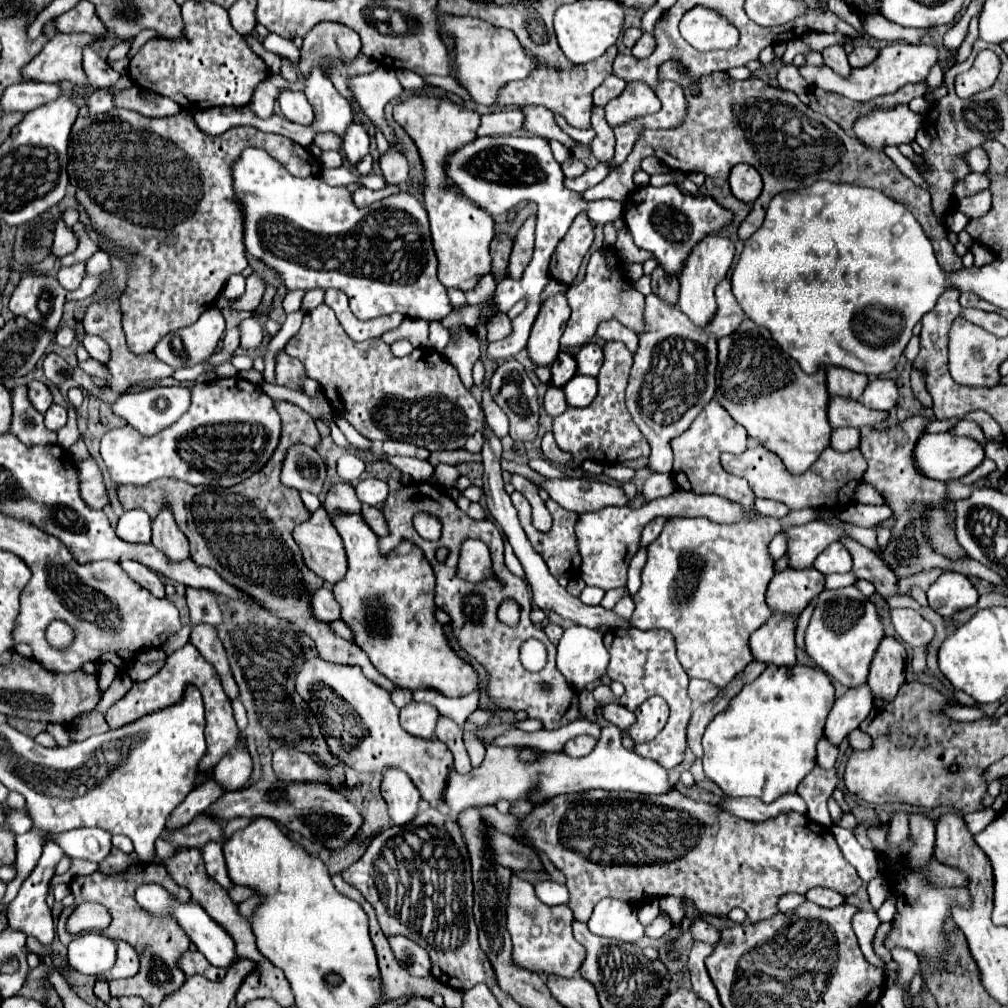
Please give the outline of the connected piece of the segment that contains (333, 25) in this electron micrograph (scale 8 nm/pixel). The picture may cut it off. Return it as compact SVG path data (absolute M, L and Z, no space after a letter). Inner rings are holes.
M321 22L303 38L299 70L307 78L307 70L311 70L311 66L323 68L323 58L353 62L359 54L361 40L355 30L337 22Z

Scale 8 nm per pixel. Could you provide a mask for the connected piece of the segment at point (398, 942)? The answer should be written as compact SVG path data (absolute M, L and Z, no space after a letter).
M393 936L389 938L389 944L395 952L395 958L399 964L411 974L411 976L429 976L431 974L431 960L427 950L413 942L407 936Z

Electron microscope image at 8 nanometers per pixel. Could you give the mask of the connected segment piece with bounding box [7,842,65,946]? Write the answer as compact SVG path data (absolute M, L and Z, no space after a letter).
M47 842L43 846L43 854L39 858L39 864L35 866L35 870L23 880L21 884L21 890L17 894L17 898L7 906L7 918L9 918L9 926L11 928L17 928L17 930L23 930L25 934L29 936L35 936L43 946L51 946L53 944L53 938L55 938L55 928L53 928L53 916L51 916L51 910L47 908L45 904L45 898L47 898L47 890L49 890L49 882L51 878L55 876L55 868L59 864L59 860L63 858L63 850L53 844L53 842Z

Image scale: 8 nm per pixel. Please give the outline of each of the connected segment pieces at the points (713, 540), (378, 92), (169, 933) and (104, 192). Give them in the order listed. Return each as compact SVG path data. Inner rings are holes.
M807 508L795 510L783 520L759 518L757 522L741 524L715 524L707 518L671 518L663 534L649 544L647 564L641 572L641 588L633 594L635 612L631 624L641 630L671 630L677 642L677 658L687 676L725 688L753 660L747 646L749 636L771 618L771 610L765 604L765 590L775 572L773 560L767 554L767 544L775 534L789 526L816 520L819 514L823 514L823 510Z
M381 66L371 74L349 78L349 88L353 90L355 100L361 104L363 112L381 128L381 132L385 134L389 144L395 146L397 150L401 150L393 130L387 126L385 116L383 116L385 104L403 94L403 86L397 80L395 70L391 70L389 66Z
M139 862L135 866L131 866L127 872L117 874L117 876L105 876L101 872L89 874L89 876L77 876L71 880L69 888L75 896L75 904L65 908L57 920L57 936L59 940L67 946L73 936L65 930L65 922L69 918L69 914L81 904L81 902L99 902L103 904L111 914L113 920L109 924L109 928L105 928L101 934L111 938L111 940L127 940L131 942L131 946L137 950L139 954L139 974L131 976L131 978L119 978L119 980L111 980L109 982L109 990L113 998L121 998L121 996L141 996L143 1000L147 1000L151 1006L159 1006L159 1002L163 1002L163 998L167 998L167 994L179 990L179 986L183 986L183 982L187 980L187 976L179 970L177 962L181 958L183 952L189 950L191 940L185 930L173 920L173 918L155 918L149 912L141 910L133 898L135 888L143 883L156 883L165 886L169 892L179 900L187 902L191 899L191 893L185 887L177 886L167 870L163 866L155 866L155 864L145 864Z
M113 108L105 114L99 116L79 116L71 128L69 134L69 182L77 186L77 200L81 202L81 206L89 212L93 226L99 232L105 232L109 240L113 240L119 246L131 248L137 258L133 260L133 268L129 270L129 280L127 280L127 290L121 294L119 302L121 302L121 312L123 312L123 330L127 336L127 348L131 352L151 352L155 348L155 344L169 332L179 330L183 326L191 326L207 308L213 306L215 298L221 294L227 278L231 272L243 272L247 268L247 258L245 258L245 246L243 246L243 220L241 220L241 212L239 206L235 202L235 192L231 186L231 162L235 158L239 158L239 152L247 146L257 146L257 148L265 148L275 160L279 160L281 164L285 164L285 168L299 178L305 176L317 176L319 174L319 162L317 158L303 146L299 146L297 142L293 142L287 136L279 136L279 134L269 134L269 132L261 132L255 126L233 126L223 134L211 136L205 134L193 120L191 112L183 110L179 112L175 118L147 118L143 114L137 114L133 110L121 110L121 108Z

